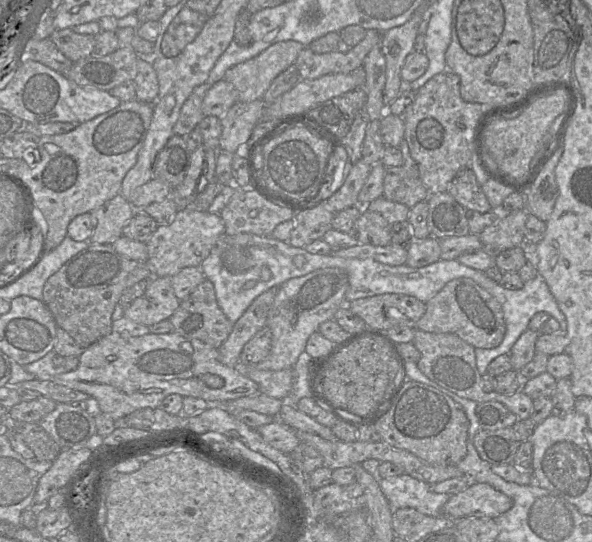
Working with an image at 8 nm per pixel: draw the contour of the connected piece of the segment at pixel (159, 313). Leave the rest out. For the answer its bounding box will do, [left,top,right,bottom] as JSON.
[124,277,181,327]

